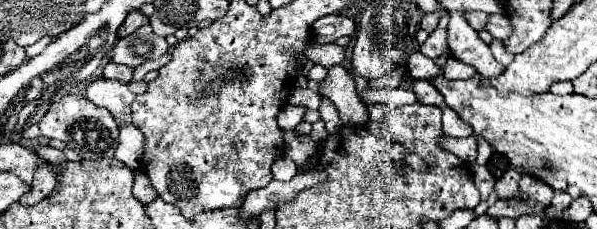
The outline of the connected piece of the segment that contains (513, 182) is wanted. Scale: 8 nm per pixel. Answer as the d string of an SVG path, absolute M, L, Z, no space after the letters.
M509 169L509 171L495 183L495 193L499 195L499 199L515 199L517 195L521 195L519 181L521 181L521 173L515 171L515 169Z

